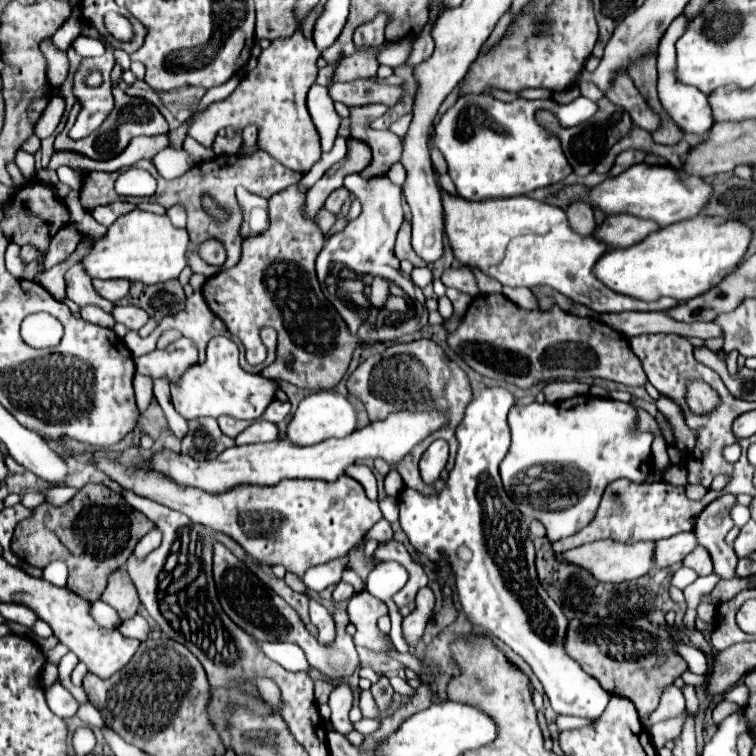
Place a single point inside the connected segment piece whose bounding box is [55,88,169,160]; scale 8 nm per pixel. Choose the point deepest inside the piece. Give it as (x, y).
(132, 117)

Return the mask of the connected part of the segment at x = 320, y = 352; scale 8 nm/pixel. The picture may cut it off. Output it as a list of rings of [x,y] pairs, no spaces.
[[[297,184],[273,194],[269,198],[271,226],[263,234],[249,236],[243,240],[243,254],[239,264],[219,272],[217,276],[211,276],[203,286],[203,296],[213,314],[227,324],[229,332],[259,332],[265,326],[277,330],[277,360],[271,366],[267,366],[265,372],[261,372],[265,378],[289,382],[297,388],[307,390],[329,390],[343,380],[353,352],[361,346],[361,342],[357,340],[357,336],[349,332],[339,312],[333,308],[333,304],[329,304],[329,300],[323,296],[319,288],[315,274],[315,258],[321,252],[325,238],[313,220],[301,216],[299,206],[303,200],[305,190],[301,190]]]

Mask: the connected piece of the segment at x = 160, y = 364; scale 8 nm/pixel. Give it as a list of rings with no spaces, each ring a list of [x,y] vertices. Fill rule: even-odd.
[[[181,338],[165,350],[153,350],[153,354],[137,358],[135,370],[137,370],[137,374],[145,374],[151,378],[165,376],[173,382],[195,362],[197,362],[195,344],[187,338]]]

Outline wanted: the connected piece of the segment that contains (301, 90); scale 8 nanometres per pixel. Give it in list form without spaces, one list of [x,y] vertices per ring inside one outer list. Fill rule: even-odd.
[[[301,32],[293,36],[273,40],[259,56],[255,70],[247,72],[237,90],[219,102],[209,104],[203,112],[191,118],[187,136],[195,138],[205,148],[213,148],[213,140],[221,128],[237,126],[245,128],[247,124],[259,126],[259,148],[277,158],[283,166],[297,170],[301,174],[319,162],[321,146],[319,132],[309,116],[306,106],[307,90],[317,78],[317,52],[313,40],[305,38]]]

